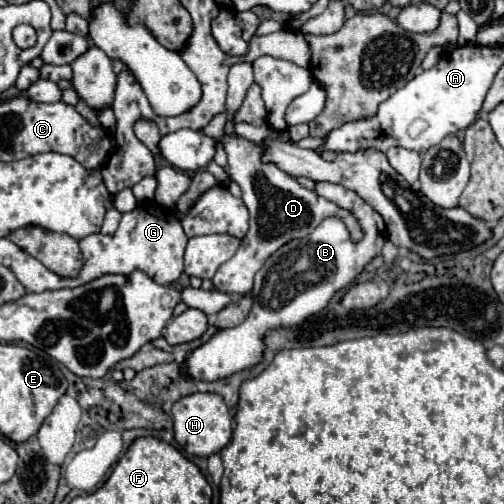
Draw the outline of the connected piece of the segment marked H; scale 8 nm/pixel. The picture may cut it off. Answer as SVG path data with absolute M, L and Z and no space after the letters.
M192 393L178 399L172 407L174 421L174 439L188 455L208 457L212 453L222 451L232 439L232 415L224 403L224 399L216 393Z

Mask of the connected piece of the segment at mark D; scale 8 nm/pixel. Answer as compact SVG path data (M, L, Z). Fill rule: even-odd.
M224 133L220 141L228 155L228 175L232 181L240 185L242 201L250 211L250 229L242 239L238 253L216 271L212 283L218 291L232 295L250 293L254 275L262 269L262 265L272 253L276 253L282 245L286 245L292 239L302 239L310 235L328 217L342 219L354 241L362 239L360 223L358 219L354 219L354 215L350 215L350 211L342 211L342 207L338 207L336 203L330 203L328 199L314 195L314 189L302 187L292 175L286 175L286 171L274 167L274 163L264 163L260 143L248 141L236 133Z

